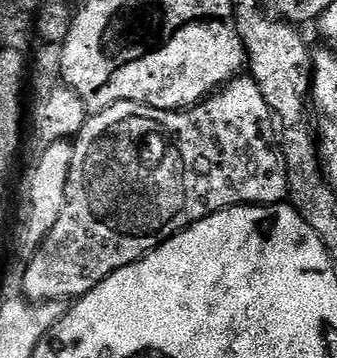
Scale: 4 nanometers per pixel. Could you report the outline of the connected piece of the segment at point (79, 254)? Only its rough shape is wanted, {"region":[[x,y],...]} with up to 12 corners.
{"region":[[263,90],[120,100],[72,141],[24,299],[72,302],[195,222],[279,204]]}

